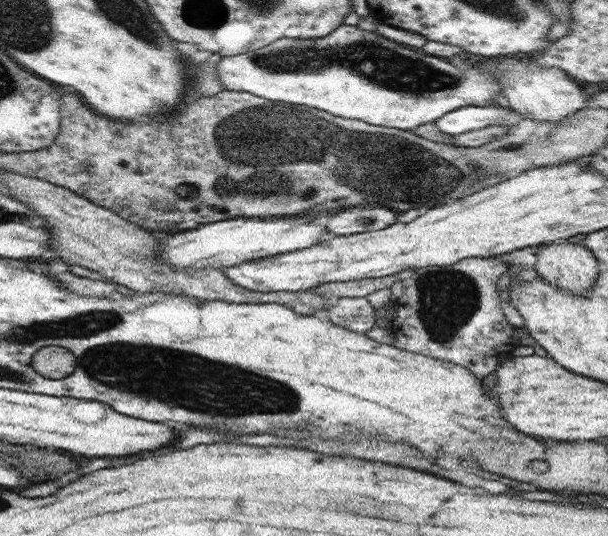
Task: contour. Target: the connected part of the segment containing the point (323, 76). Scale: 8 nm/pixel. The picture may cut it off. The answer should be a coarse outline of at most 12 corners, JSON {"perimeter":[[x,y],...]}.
{"perimeter":[[343,24],[223,57],[227,90],[409,131],[502,94]]}

